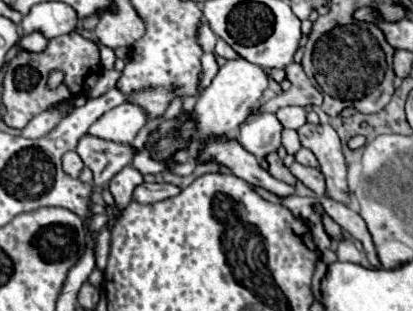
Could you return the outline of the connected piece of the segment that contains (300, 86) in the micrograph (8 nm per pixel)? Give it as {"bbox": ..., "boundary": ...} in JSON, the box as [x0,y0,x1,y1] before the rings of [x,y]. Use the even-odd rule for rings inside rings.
{"bbox":[259,63,321,113],"boundary":[[[289,63],[285,69],[287,79],[291,81],[291,89],[287,89],[283,95],[273,97],[271,101],[267,101],[265,105],[259,107],[259,113],[275,113],[277,109],[285,107],[285,105],[321,105],[321,93],[307,81],[301,63]]]}

